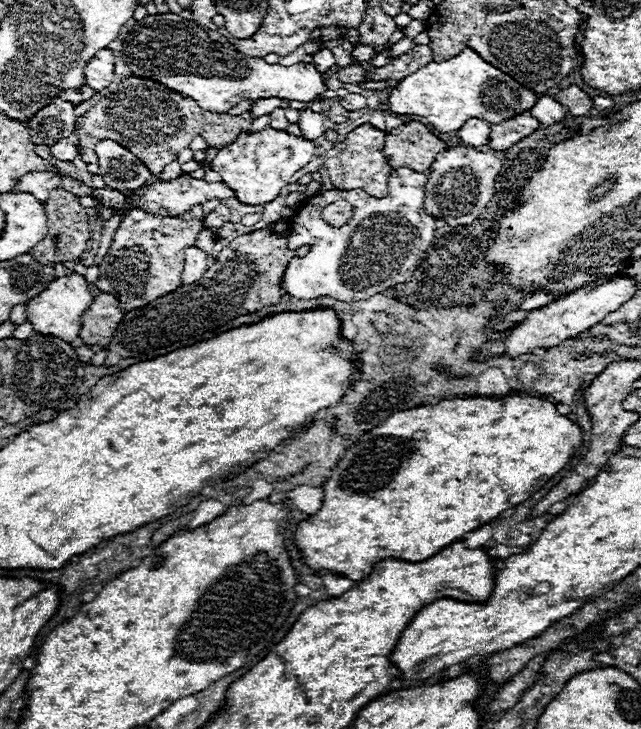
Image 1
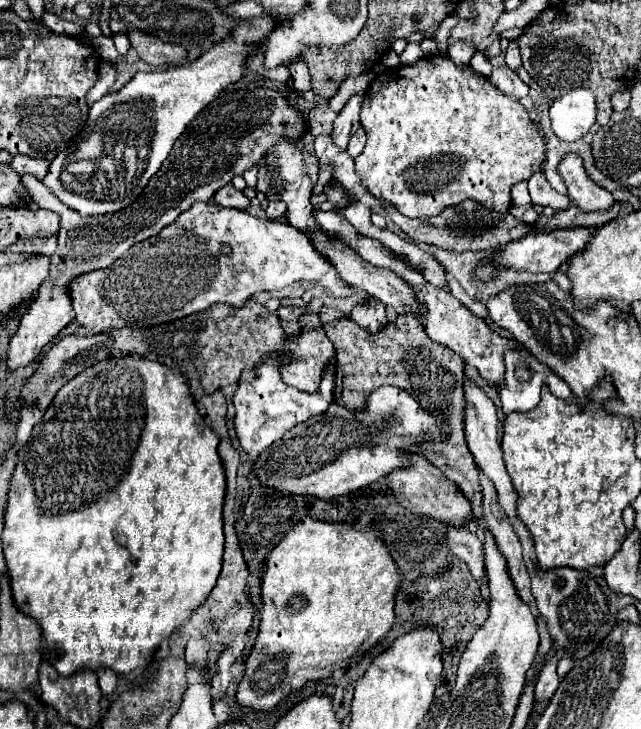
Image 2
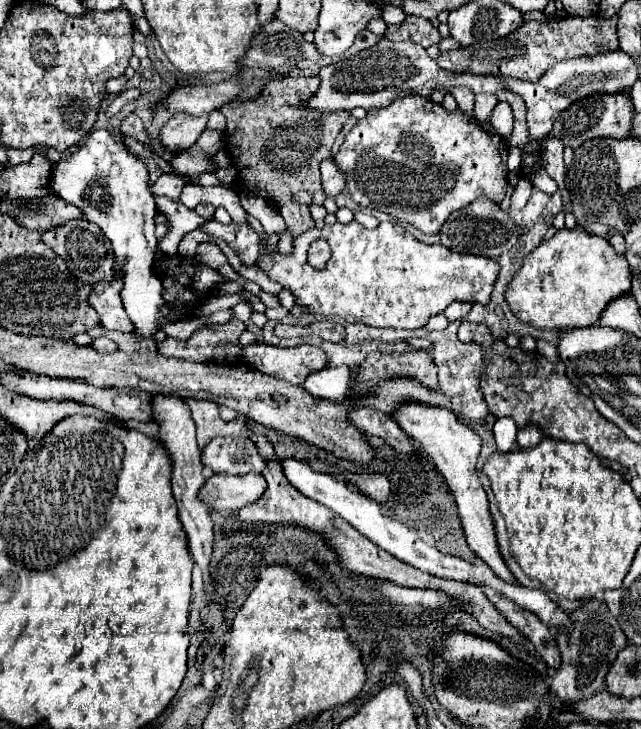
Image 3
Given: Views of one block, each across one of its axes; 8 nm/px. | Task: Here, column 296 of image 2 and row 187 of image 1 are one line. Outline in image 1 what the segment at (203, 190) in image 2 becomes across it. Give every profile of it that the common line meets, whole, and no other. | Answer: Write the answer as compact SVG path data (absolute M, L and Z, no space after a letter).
M114 140L96 144L100 176L112 190L136 190L152 180L150 170L124 146Z

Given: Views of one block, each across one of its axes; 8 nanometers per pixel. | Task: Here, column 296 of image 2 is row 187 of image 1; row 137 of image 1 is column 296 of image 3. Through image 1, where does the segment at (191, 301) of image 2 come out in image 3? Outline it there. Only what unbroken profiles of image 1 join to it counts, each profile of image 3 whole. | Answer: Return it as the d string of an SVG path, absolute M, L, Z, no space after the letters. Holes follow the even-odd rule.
M336 222L334 226L324 226L322 230L312 228L294 240L292 256L282 256L278 254L278 250L274 250L274 254L270 256L266 250L262 250L262 260L258 258L258 266L274 282L280 282L284 288L292 290L296 296L296 302L310 306L312 314L338 316L350 324L362 322L362 324L378 326L378 328L386 326L386 328L406 328L406 330L422 328L430 316L442 314L444 308L456 300L470 302L470 304L476 304L476 302L488 304L494 282L498 278L496 260L488 260L488 258L472 254L458 254L454 250L448 250L442 244L428 246L416 240L400 224L390 224L390 222L382 222L374 230L366 230L358 222L350 222L346 226ZM320 238L328 240L332 258L328 260L326 268L314 270L306 260L306 252L308 252L308 246Z

